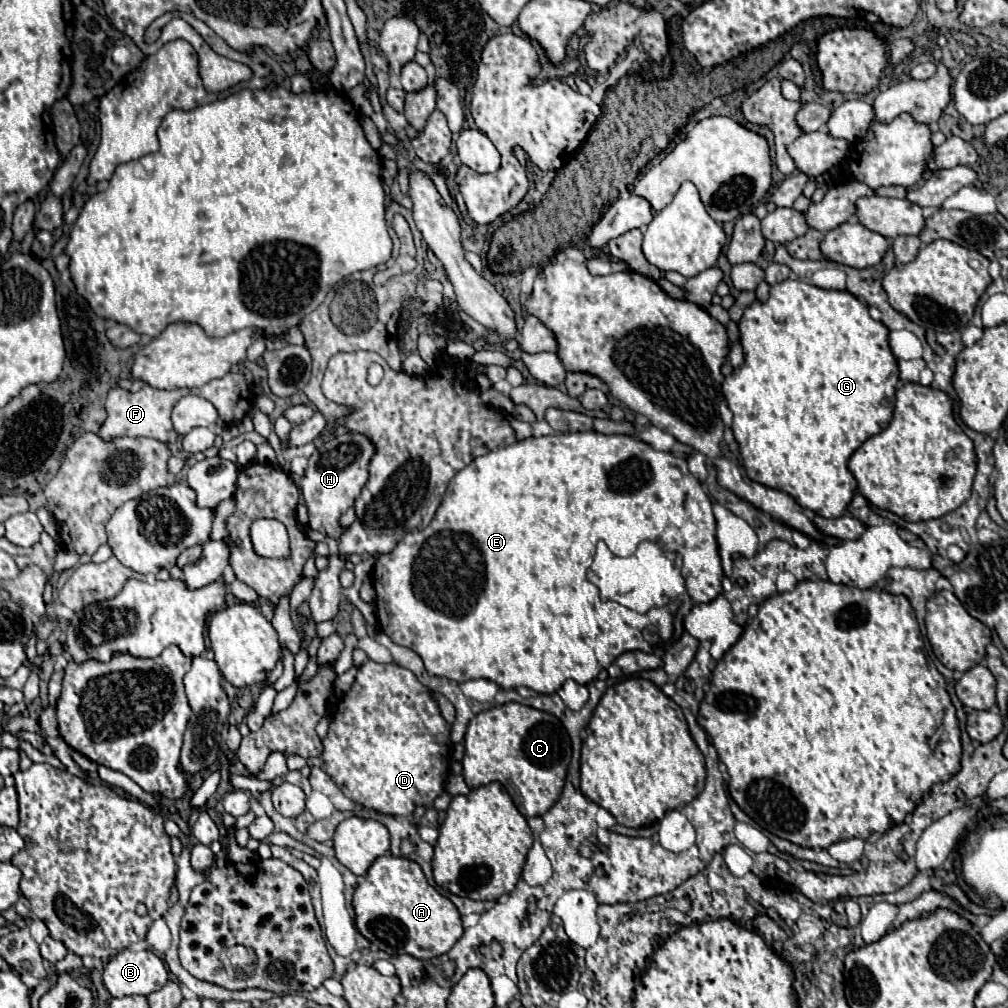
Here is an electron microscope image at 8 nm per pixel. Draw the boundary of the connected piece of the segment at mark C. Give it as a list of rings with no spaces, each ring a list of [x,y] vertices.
[[[507,702],[503,706],[493,706],[485,712],[479,712],[467,726],[465,734],[465,758],[463,758],[463,778],[469,788],[477,788],[489,784],[493,780],[501,782],[511,790],[519,810],[523,816],[543,816],[561,796],[567,766],[571,760],[571,738],[565,726],[549,712],[541,712],[531,706],[523,706],[517,702]]]

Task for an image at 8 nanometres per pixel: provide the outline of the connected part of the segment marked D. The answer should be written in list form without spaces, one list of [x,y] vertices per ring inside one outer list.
[[[367,660],[365,664],[359,666],[351,690],[341,698],[341,702],[337,706],[337,712],[331,718],[329,732],[327,732],[327,738],[323,740],[323,746],[325,746],[325,750],[321,754],[321,770],[325,770],[329,774],[329,778],[341,788],[341,792],[347,798],[351,798],[353,802],[357,802],[357,804],[361,804],[365,808],[373,808],[377,812],[391,814],[391,816],[405,816],[405,818],[409,818],[415,812],[417,806],[433,806],[433,800],[437,796],[441,796],[443,790],[445,790],[445,782],[447,782],[447,776],[449,776],[449,746],[451,746],[451,740],[449,740],[449,724],[443,720],[441,710],[439,710],[439,704],[433,698],[431,690],[427,686],[423,686],[411,670],[401,668],[397,664],[379,664],[379,662]]]

